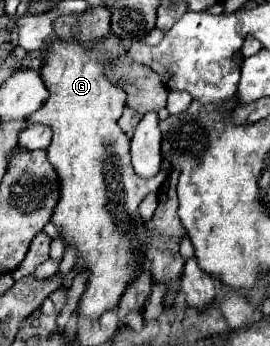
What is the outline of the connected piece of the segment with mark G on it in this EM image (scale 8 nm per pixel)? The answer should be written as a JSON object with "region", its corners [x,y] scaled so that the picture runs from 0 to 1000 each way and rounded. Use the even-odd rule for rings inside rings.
{"region":[[[419,98],[330,142],[278,121],[204,116],[152,197],[181,283],[115,335],[122,353],[174,358],[196,376],[174,451],[226,520],[226,578],[196,642],[226,659],[219,676],[241,699],[285,717],[285,780],[337,780],[322,838],[285,890],[285,908],[337,919],[426,890],[470,821],[522,786],[552,676],[507,624],[507,595],[611,526],[611,491],[574,520],[537,520],[485,486],[478,393],[433,364],[463,272],[389,225],[393,197],[448,150],[463,150],[448,116]]]}

